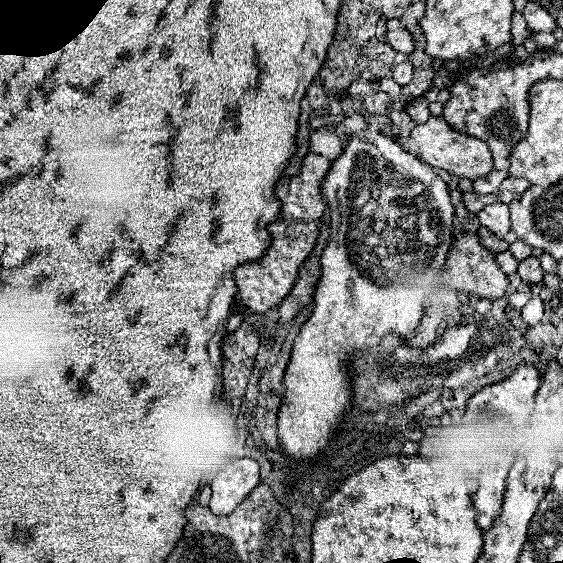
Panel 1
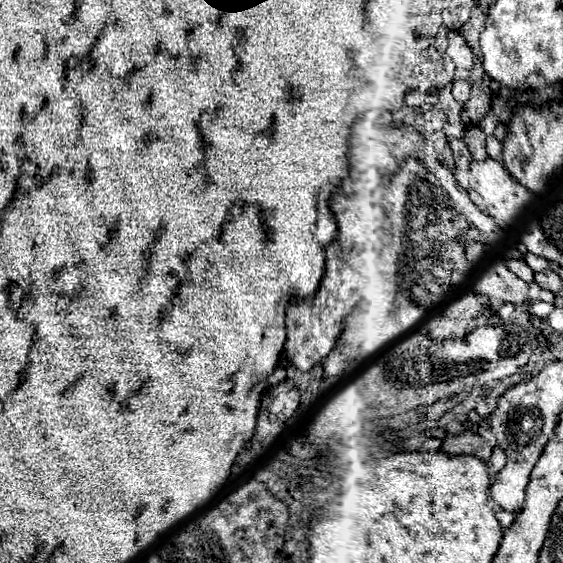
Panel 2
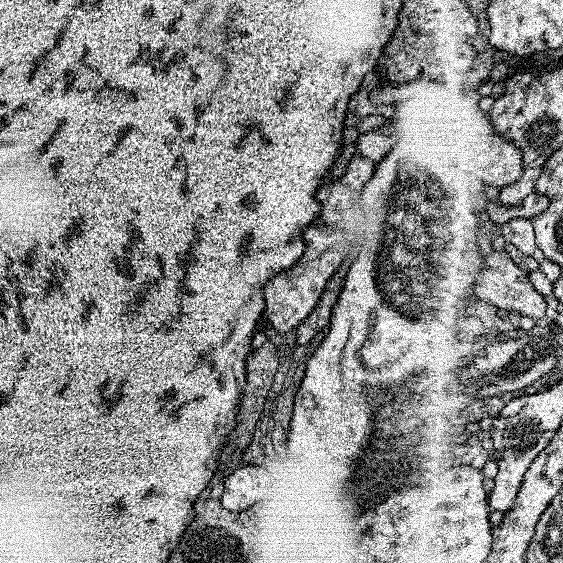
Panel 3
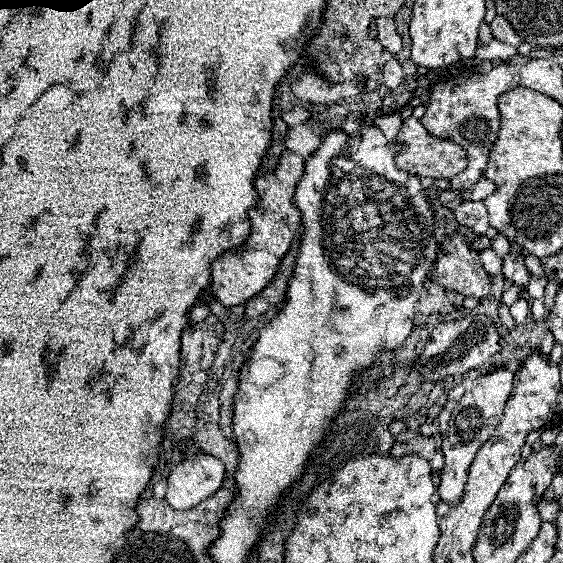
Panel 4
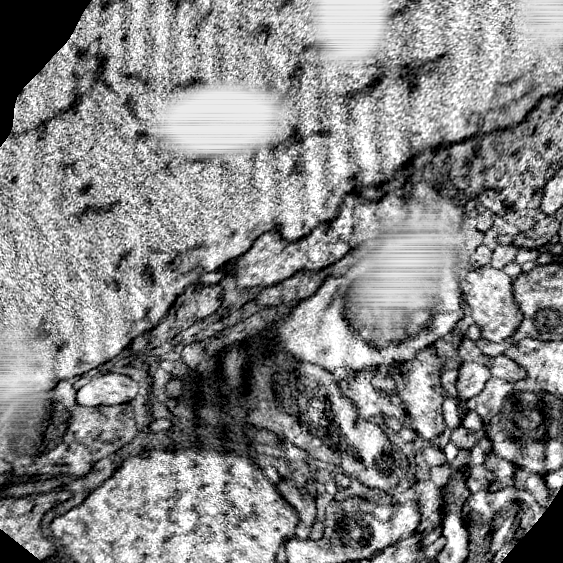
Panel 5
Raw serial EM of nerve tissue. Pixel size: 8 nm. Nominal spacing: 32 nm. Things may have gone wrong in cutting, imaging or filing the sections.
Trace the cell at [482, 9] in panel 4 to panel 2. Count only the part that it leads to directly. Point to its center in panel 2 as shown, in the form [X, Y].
[525, 44]

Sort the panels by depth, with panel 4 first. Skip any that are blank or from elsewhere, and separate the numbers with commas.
4, 3, 1, 2, 5

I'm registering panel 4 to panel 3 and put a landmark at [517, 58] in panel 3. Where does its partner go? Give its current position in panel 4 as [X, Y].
[435, 72]

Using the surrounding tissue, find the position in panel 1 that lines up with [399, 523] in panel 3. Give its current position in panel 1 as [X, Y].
[383, 491]

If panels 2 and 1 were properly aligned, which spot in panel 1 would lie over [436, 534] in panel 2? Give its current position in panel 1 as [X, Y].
[417, 540]

